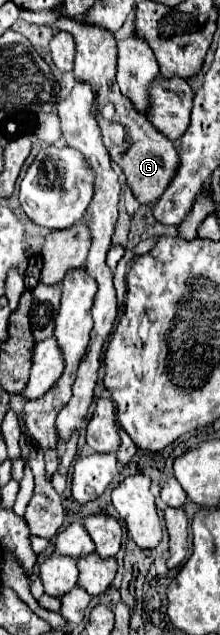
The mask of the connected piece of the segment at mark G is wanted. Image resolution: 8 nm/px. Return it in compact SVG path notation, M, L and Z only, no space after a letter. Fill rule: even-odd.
M61 16L55 26L75 38L75 82L87 82L95 92L93 116L99 122L111 160L123 170L135 200L139 200L139 204L155 204L155 198L159 198L159 194L167 188L167 182L171 182L179 156L175 154L173 142L163 138L163 134L159 134L151 122L135 110L131 100L119 92L115 82L115 36L107 34L107 30L95 30L95 26L79 26L77 20L67 16ZM125 126L131 126L131 134Z

